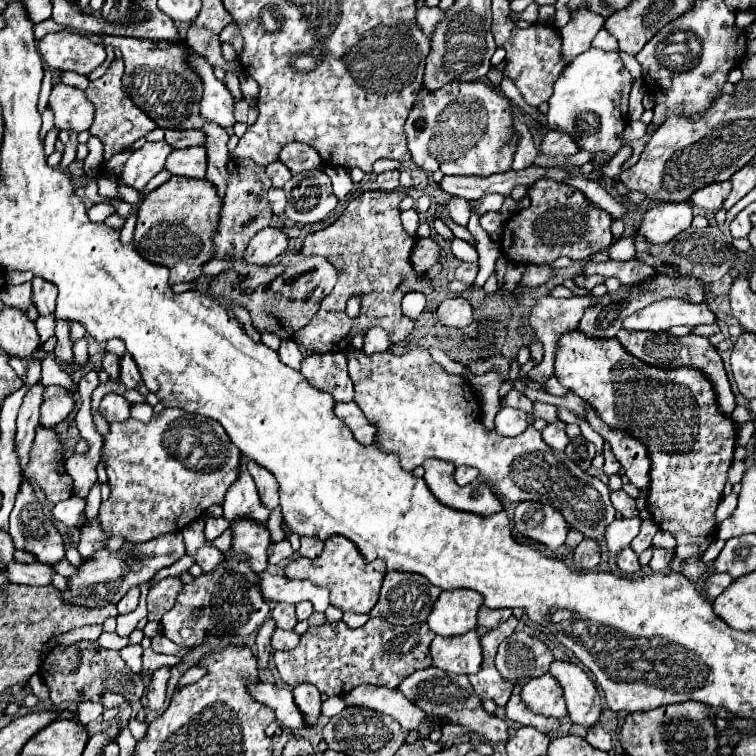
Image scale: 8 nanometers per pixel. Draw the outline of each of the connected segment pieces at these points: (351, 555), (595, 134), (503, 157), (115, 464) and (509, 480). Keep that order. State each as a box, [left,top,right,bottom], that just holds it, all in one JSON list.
[[286,537,386,613],[548,49,632,177],[404,83,520,177],[100,409,240,543],[346,347,614,543]]

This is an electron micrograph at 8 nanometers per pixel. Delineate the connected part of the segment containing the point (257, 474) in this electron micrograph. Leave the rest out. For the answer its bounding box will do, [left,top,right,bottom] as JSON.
[248,461,278,509]

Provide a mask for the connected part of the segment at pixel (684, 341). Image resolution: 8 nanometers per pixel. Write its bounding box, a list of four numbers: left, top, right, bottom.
[616,329,736,417]

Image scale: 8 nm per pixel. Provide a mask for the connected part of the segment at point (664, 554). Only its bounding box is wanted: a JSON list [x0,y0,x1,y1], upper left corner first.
[650,547,674,573]

